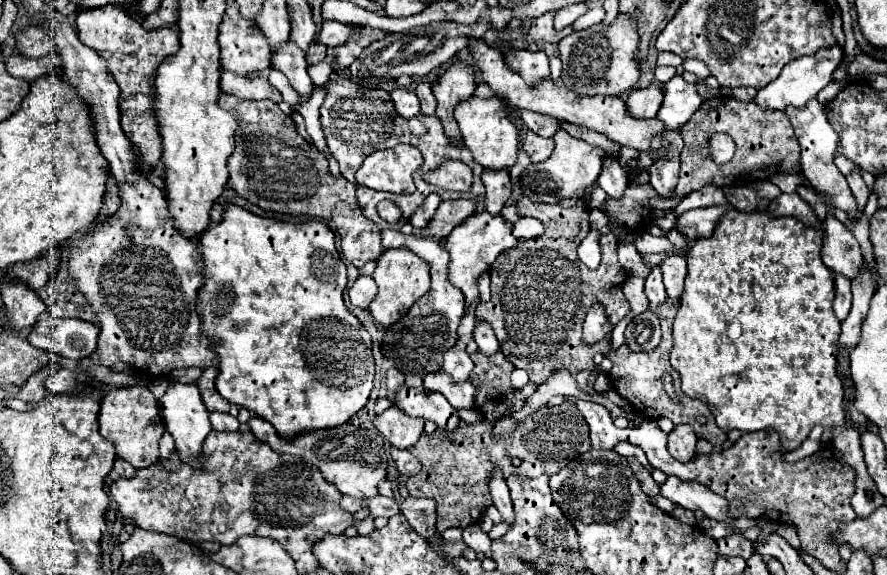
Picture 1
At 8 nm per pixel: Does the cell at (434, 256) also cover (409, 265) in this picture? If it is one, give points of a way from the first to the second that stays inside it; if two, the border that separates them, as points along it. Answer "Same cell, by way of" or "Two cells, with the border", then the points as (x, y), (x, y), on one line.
Two cells, with the border (384, 249), (412, 250), (419, 258), (422, 258), (422, 261), (426, 262), (426, 265), (429, 265), (430, 290), (413, 305)

